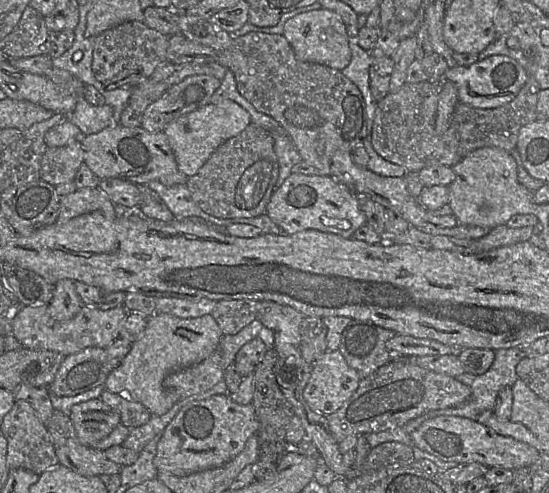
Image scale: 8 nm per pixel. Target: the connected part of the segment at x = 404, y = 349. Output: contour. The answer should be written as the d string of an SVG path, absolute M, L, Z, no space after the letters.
M396 334L386 342L386 348L394 356L459 356L460 349L432 339L417 338L410 335Z

